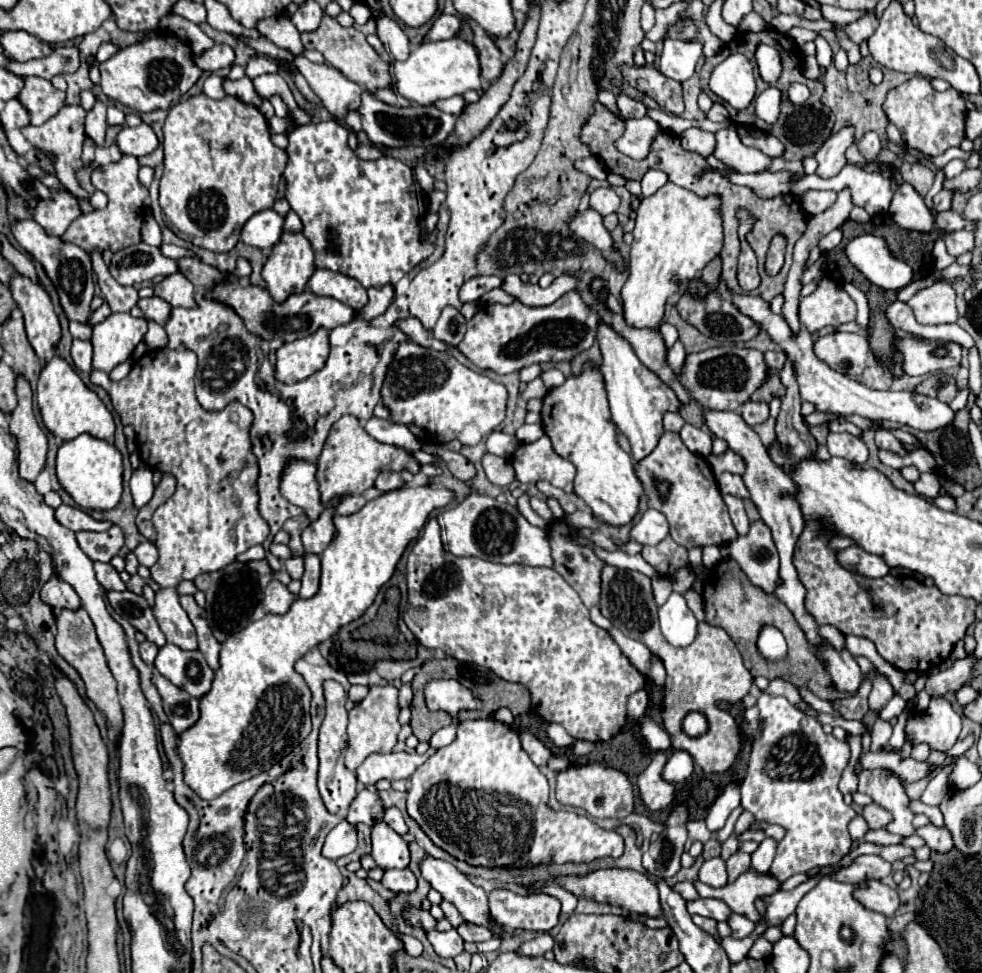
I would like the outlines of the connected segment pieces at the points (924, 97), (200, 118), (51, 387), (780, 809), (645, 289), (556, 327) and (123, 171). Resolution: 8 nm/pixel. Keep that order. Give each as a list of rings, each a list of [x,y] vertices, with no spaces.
[[[913,76],[911,80],[903,82],[901,86],[893,88],[887,94],[887,100],[883,104],[883,110],[887,118],[899,128],[901,140],[909,148],[917,148],[929,156],[939,156],[951,146],[959,146],[965,138],[965,100],[961,98],[961,92],[949,88],[945,92],[937,92],[931,88],[927,78]]]
[[[197,94],[171,106],[163,124],[165,172],[159,182],[159,204],[163,208],[165,226],[185,242],[213,252],[229,252],[237,242],[245,222],[267,208],[273,208],[277,186],[287,164],[287,152],[271,142],[267,118],[251,104],[243,104],[235,96],[211,100]]]
[[[51,356],[45,368],[41,370],[37,382],[37,406],[41,410],[45,428],[59,436],[61,440],[73,440],[83,432],[101,440],[109,440],[115,432],[111,412],[105,408],[101,398],[83,384],[79,374],[61,356]]]
[[[763,692],[757,700],[757,708],[761,712],[761,726],[753,738],[747,774],[741,782],[741,806],[757,820],[779,824],[781,828],[785,828],[785,836],[777,842],[775,860],[769,870],[769,876],[783,882],[797,872],[837,864],[851,850],[847,824],[857,816],[857,812],[843,802],[843,794],[837,788],[839,778],[849,762],[851,750],[845,740],[837,740],[835,736],[825,734],[821,724],[813,716],[791,706],[787,698],[769,696]]]
[[[667,182],[653,196],[641,198],[633,236],[629,278],[621,290],[625,322],[635,328],[659,328],[667,298],[679,290],[681,282],[697,278],[723,248],[721,200],[719,196],[701,198]]]
[[[575,290],[543,308],[529,308],[519,300],[509,306],[483,304],[467,322],[467,334],[457,348],[481,370],[489,368],[497,374],[509,374],[535,362],[571,362],[593,346],[597,324],[597,312],[593,312]]]
[[[123,156],[119,162],[107,164],[107,166],[99,166],[97,170],[93,170],[91,182],[97,190],[105,192],[109,198],[109,204],[105,210],[93,210],[91,214],[81,214],[71,228],[67,228],[67,232],[61,236],[63,242],[71,242],[79,248],[83,248],[87,254],[93,252],[119,252],[131,244],[139,244],[141,242],[141,224],[143,224],[143,202],[149,196],[147,188],[143,188],[137,180],[137,158],[135,156]]]

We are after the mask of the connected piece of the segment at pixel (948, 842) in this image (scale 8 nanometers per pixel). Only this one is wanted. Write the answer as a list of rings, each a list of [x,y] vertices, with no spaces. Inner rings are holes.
[[[928,824],[917,830],[918,835],[925,840],[926,845],[933,850],[933,852],[949,852],[949,850],[953,848],[951,834],[949,834],[949,830],[947,830],[945,826],[943,826],[943,828],[937,828],[937,826]]]

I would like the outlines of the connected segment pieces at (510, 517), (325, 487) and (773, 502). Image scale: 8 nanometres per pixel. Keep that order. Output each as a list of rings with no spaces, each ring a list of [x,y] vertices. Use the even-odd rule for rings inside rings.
[[[471,492],[461,504],[437,516],[441,538],[447,552],[455,556],[477,556],[497,564],[527,564],[527,566],[553,566],[547,532],[531,526],[527,518],[507,502],[497,502],[491,496]]]
[[[343,416],[339,418],[325,440],[323,452],[317,460],[317,482],[321,492],[321,502],[327,504],[331,498],[347,496],[347,494],[361,494],[363,490],[371,488],[381,472],[401,472],[407,468],[409,472],[419,472],[419,462],[403,448],[381,444],[373,440],[359,424],[355,416]]]
[[[705,412],[705,420],[707,420],[707,426],[709,430],[717,436],[717,438],[723,438],[729,446],[729,450],[733,450],[737,456],[743,458],[745,462],[745,472],[743,472],[743,482],[749,490],[749,496],[753,500],[753,504],[757,506],[759,510],[759,516],[761,520],[771,528],[773,532],[773,540],[775,540],[775,546],[779,550],[779,556],[781,556],[781,580],[783,584],[777,588],[775,596],[793,612],[793,616],[797,618],[799,626],[803,628],[811,648],[815,650],[815,644],[821,642],[821,636],[819,636],[819,626],[815,622],[813,616],[807,614],[805,606],[803,606],[803,600],[805,600],[805,588],[803,584],[799,584],[799,578],[797,578],[797,570],[791,562],[793,558],[793,548],[797,544],[797,538],[805,526],[805,518],[803,518],[803,512],[801,512],[801,504],[797,502],[797,484],[779,468],[771,462],[765,446],[761,444],[759,436],[745,424],[745,420],[735,414],[735,412]]]

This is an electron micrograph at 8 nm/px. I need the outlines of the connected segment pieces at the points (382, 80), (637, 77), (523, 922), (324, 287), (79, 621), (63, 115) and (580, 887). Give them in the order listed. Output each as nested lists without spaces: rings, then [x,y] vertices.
[[[327,14],[323,16],[323,20],[315,32],[301,34],[301,42],[303,42],[305,50],[321,52],[333,68],[337,68],[343,76],[347,76],[351,82],[359,84],[361,88],[365,88],[369,92],[375,92],[377,88],[387,88],[393,82],[389,76],[389,62],[369,46],[369,42],[365,40],[365,34],[361,34],[357,28],[343,28],[335,18],[327,16]]]
[[[623,66],[625,80],[651,96],[661,108],[665,108],[671,114],[683,112],[683,96],[681,96],[681,84],[677,80],[671,80],[663,76],[659,70],[651,66]]]
[[[493,890],[489,894],[489,908],[493,920],[507,928],[549,932],[557,924],[561,902],[547,894],[517,896],[509,890]]]
[[[317,268],[309,280],[309,290],[317,296],[331,296],[355,310],[361,310],[367,304],[367,290],[341,272]]]
[[[83,608],[79,610],[61,610],[57,616],[57,636],[55,636],[55,648],[57,652],[81,674],[85,686],[87,686],[87,698],[107,716],[109,724],[121,730],[123,726],[123,712],[117,700],[117,688],[115,678],[111,676],[111,670],[107,668],[103,648],[95,636],[95,628],[91,624],[91,618]]]
[[[65,104],[65,106],[57,112],[57,116],[49,118],[49,120],[43,122],[41,126],[25,126],[25,128],[21,128],[23,136],[25,136],[35,148],[39,148],[39,150],[47,152],[49,156],[53,156],[57,178],[63,182],[63,186],[65,186],[71,194],[75,194],[75,196],[79,196],[79,198],[89,198],[89,194],[79,186],[79,182],[77,182],[77,178],[75,178],[75,170],[73,170],[73,162],[81,158],[81,146],[83,146],[83,140],[85,140],[85,128],[83,128],[83,124],[85,124],[85,114],[87,114],[87,112],[83,110],[83,106],[79,106],[79,104],[69,106],[69,104]]]
[[[611,868],[611,870],[597,870],[587,874],[585,878],[581,876],[565,876],[557,880],[565,890],[569,890],[571,894],[575,894],[577,898],[589,898],[601,904],[611,904],[611,906],[619,906],[631,914],[637,916],[661,916],[663,908],[659,904],[659,890],[655,886],[655,882],[651,882],[645,874],[639,874],[635,870],[619,870],[619,868]]]

